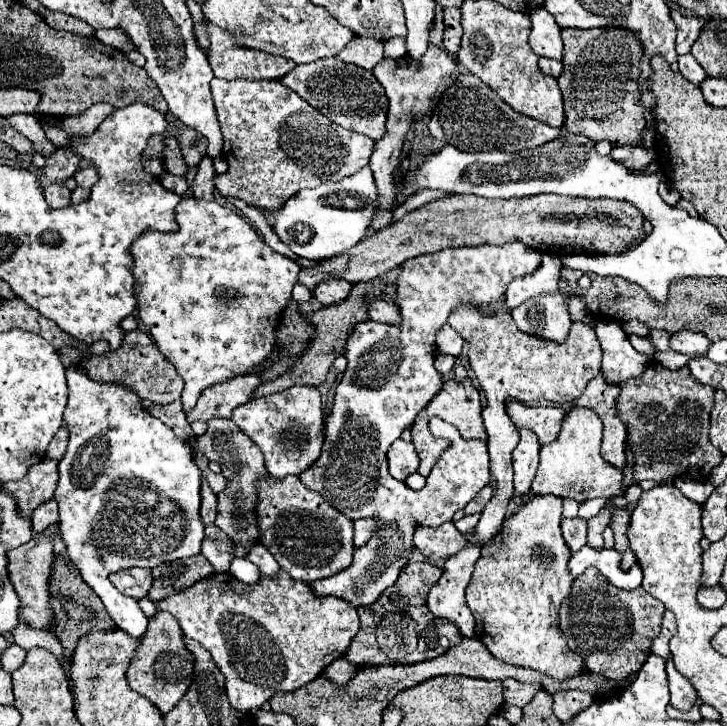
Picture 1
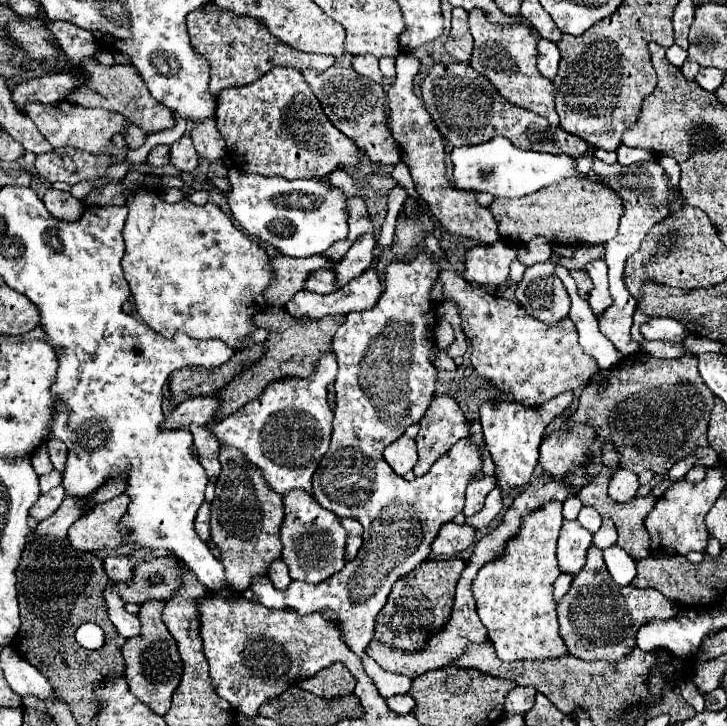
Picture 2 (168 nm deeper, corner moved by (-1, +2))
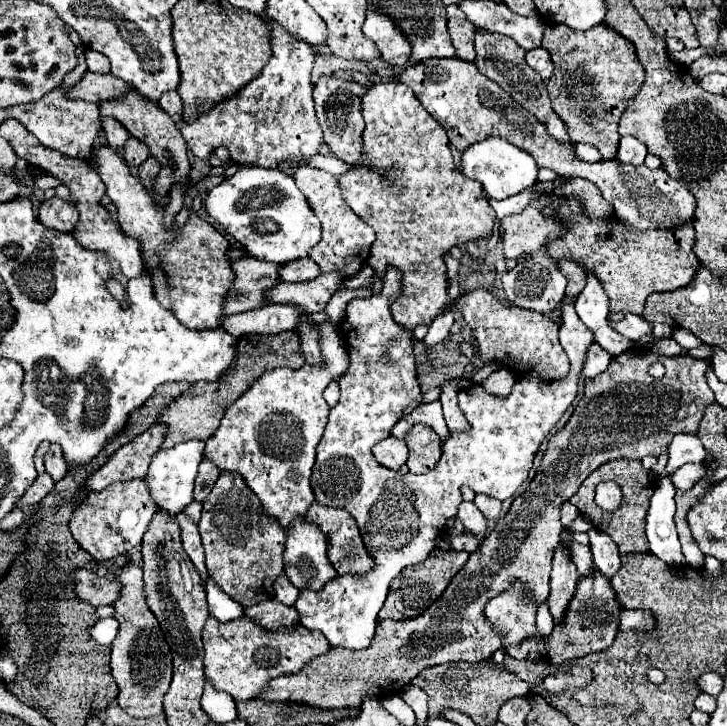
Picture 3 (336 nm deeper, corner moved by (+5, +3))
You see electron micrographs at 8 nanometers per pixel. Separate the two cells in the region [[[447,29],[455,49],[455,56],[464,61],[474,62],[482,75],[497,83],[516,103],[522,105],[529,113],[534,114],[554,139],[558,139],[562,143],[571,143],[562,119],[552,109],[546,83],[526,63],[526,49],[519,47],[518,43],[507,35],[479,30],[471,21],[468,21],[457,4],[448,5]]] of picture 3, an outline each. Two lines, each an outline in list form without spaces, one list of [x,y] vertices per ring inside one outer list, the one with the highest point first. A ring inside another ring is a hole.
[[[457,4],[448,5],[447,29],[455,49],[455,56],[464,61],[474,62],[476,58],[474,40],[478,28],[468,21]]]
[[[479,29],[475,33],[474,47],[476,51],[474,65],[482,75],[497,83],[516,103],[522,105],[529,113],[534,114],[554,139],[558,139],[562,143],[571,143],[562,119],[552,109],[546,83],[526,63],[526,49],[519,47],[518,43],[507,35]]]

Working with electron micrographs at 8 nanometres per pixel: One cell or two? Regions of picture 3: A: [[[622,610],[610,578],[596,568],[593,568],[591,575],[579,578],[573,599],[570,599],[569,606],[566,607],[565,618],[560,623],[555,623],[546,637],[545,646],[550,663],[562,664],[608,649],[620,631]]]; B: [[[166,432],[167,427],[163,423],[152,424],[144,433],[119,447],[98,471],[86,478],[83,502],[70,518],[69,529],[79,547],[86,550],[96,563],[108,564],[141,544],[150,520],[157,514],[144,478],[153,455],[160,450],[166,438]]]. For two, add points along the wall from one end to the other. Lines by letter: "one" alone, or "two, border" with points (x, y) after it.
A: one
B: two, border (143, 479), (133, 478), (124, 482), (114, 482), (101, 490), (92, 491), (84, 497)

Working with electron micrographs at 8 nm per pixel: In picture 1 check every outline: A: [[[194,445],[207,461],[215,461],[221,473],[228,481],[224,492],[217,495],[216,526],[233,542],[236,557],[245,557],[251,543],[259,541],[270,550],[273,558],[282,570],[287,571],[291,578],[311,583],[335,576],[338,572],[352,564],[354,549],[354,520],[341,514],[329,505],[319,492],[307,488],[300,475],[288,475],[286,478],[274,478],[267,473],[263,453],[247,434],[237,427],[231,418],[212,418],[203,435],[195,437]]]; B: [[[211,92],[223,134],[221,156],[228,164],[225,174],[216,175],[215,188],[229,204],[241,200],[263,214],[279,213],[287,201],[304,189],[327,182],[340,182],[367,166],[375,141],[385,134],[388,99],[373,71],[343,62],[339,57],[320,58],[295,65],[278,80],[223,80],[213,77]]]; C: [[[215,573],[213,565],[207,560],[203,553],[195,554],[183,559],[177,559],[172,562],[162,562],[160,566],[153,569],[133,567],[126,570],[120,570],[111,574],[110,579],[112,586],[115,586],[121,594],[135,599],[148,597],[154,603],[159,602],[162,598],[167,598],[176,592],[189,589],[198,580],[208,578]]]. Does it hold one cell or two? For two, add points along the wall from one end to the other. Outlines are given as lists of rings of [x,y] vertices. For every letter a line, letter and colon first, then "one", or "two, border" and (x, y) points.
A: two, border (268, 473), (263, 475), (254, 484), (255, 521), (258, 530), (258, 540)
B: two, border (277, 81), (293, 89), (331, 121), (358, 133), (363, 133), (374, 141)
C: two, border (152, 569), (152, 584), (146, 593), (147, 596)

